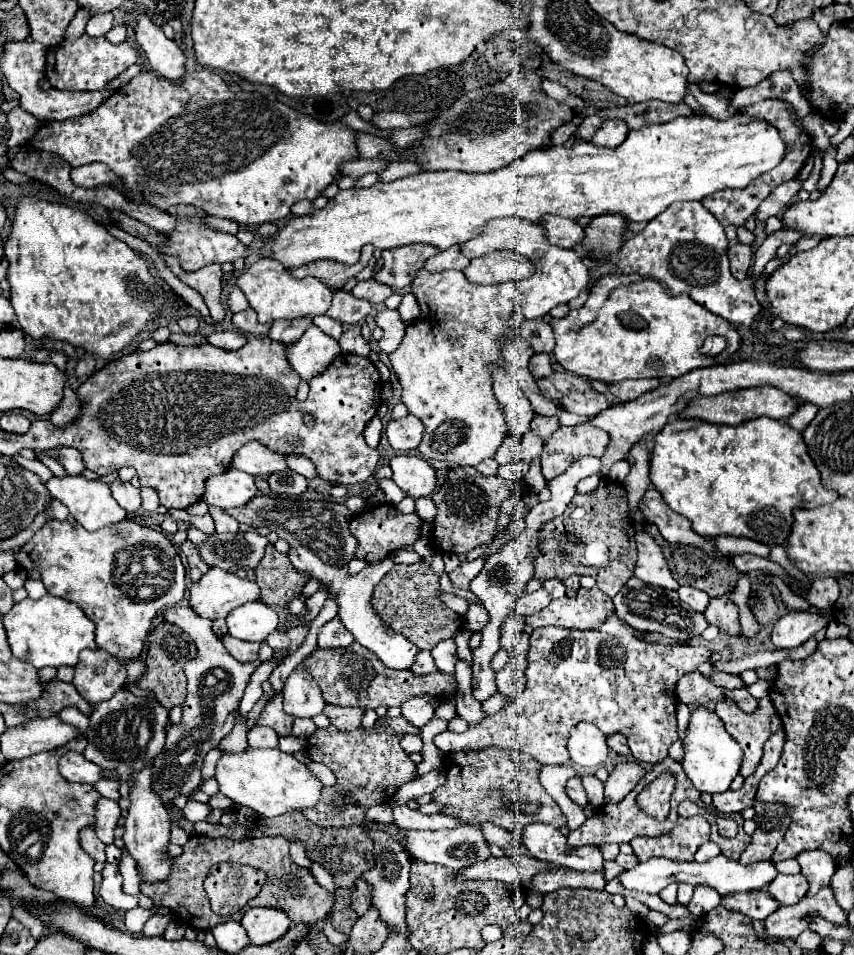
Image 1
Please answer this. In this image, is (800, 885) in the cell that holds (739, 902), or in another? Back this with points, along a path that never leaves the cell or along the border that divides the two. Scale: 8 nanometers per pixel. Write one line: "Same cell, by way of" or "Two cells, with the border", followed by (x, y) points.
Two cells, with the border (766, 889), (767, 892), (769, 892), (769, 894), (774, 899), (776, 899), (778, 903), (781, 903), (781, 906)

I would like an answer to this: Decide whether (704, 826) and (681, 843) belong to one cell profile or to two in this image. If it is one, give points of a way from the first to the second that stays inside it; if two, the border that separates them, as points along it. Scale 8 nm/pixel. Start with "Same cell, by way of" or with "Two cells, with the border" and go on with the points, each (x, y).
Same cell, by way of (694, 826), (683, 842)

